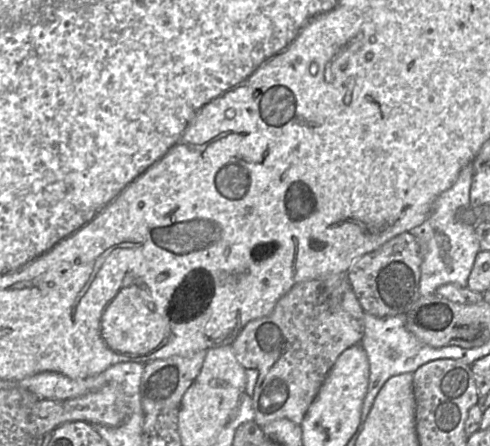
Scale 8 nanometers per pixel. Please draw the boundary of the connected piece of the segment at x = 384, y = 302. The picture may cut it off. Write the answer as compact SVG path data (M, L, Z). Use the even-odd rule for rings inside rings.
M405 232L358 258L346 276L366 314L379 318L396 316L406 314L420 297L422 261L422 251L416 238L410 232Z

